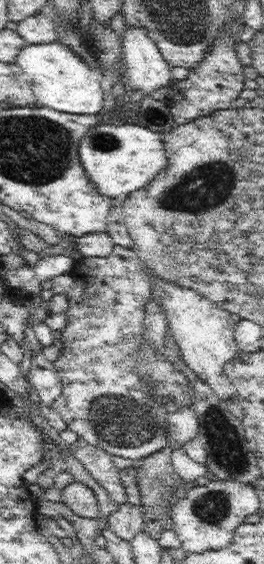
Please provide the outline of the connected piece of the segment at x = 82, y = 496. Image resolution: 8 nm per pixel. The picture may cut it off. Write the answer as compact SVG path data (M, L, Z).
M72 482L61 489L61 500L78 517L89 520L101 518L98 501L91 488L79 482Z

